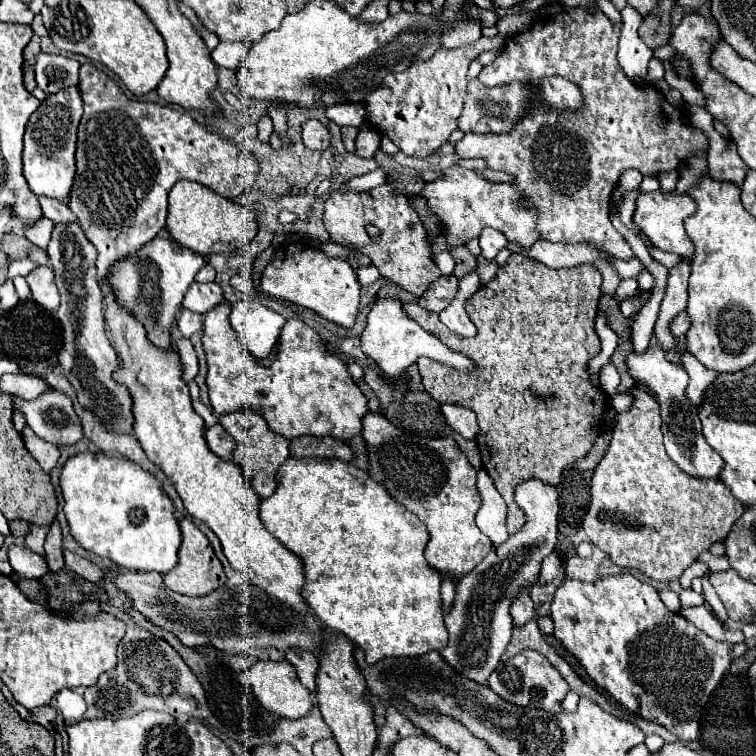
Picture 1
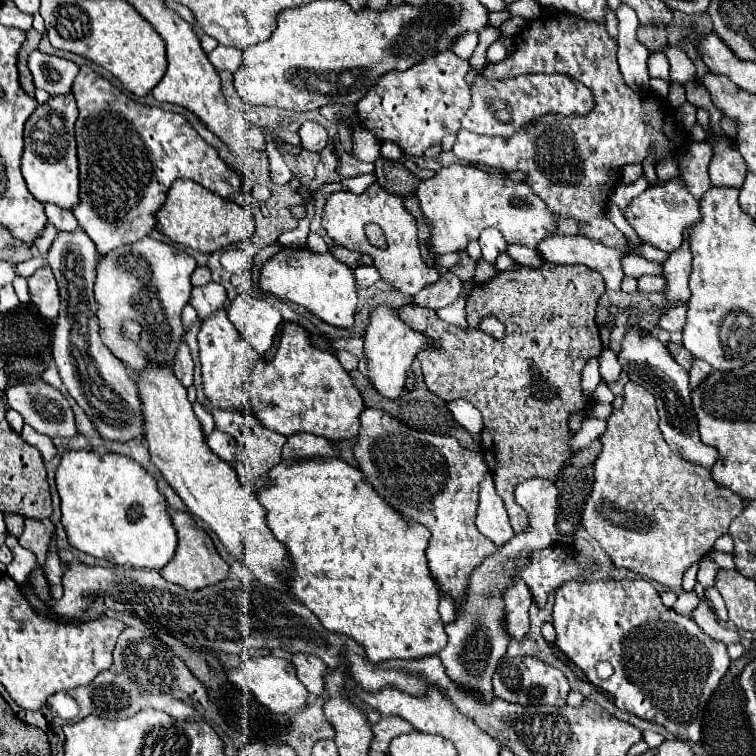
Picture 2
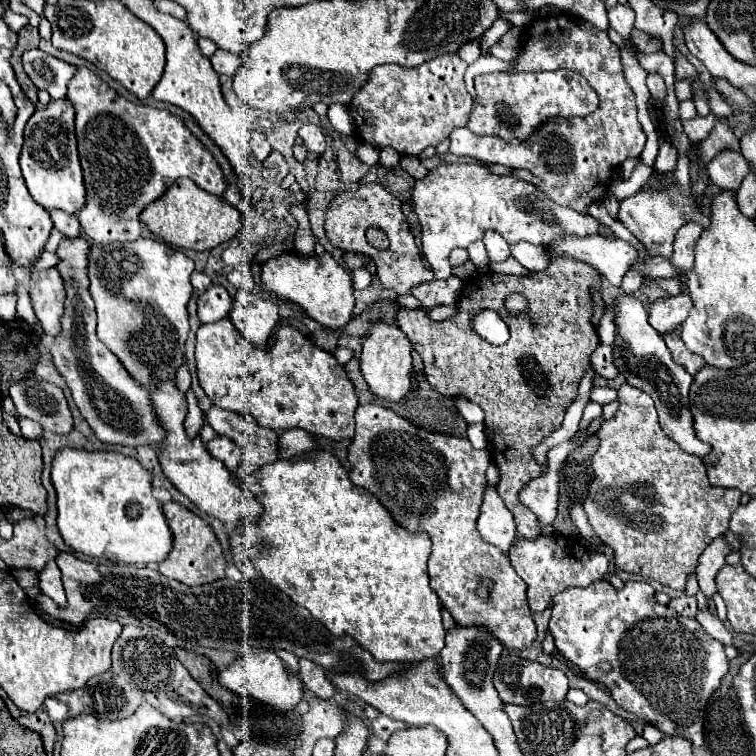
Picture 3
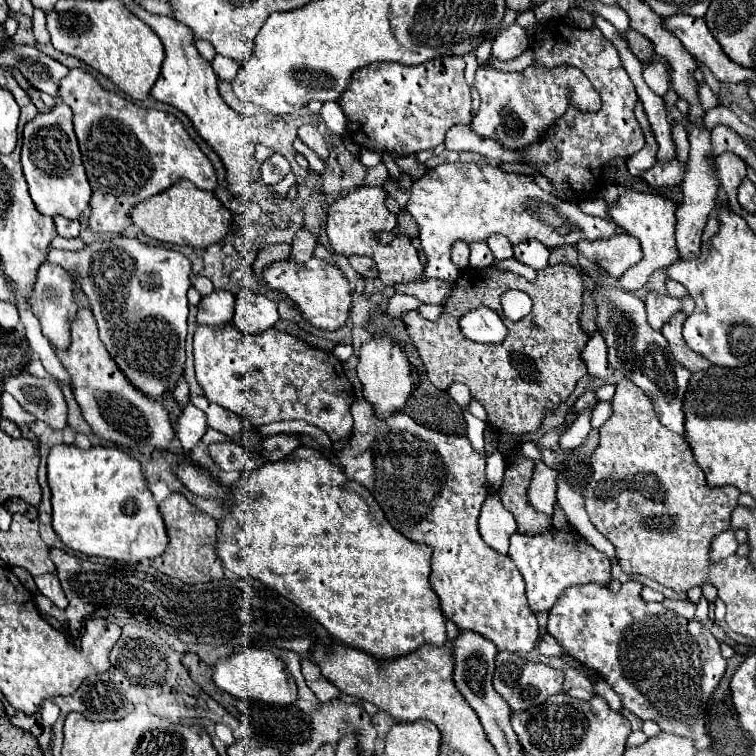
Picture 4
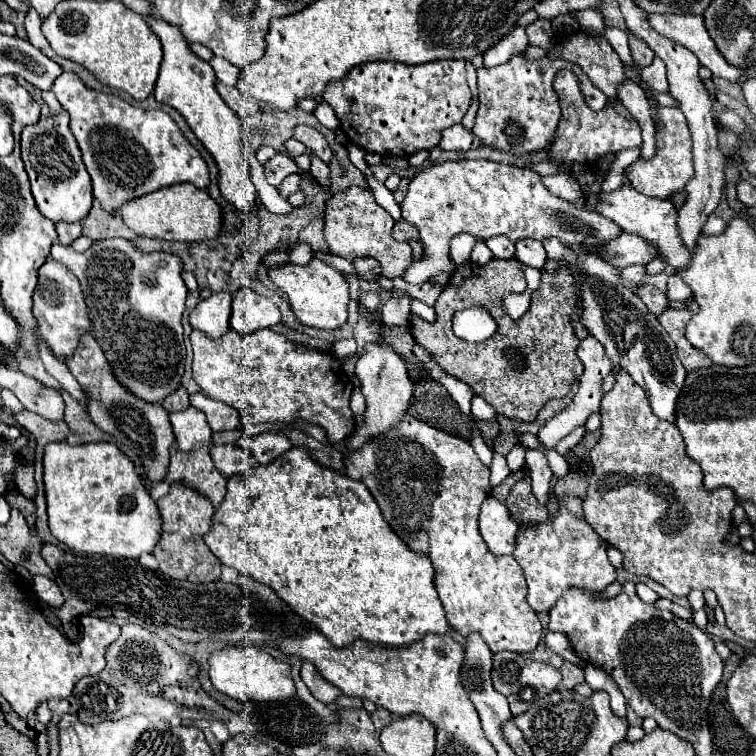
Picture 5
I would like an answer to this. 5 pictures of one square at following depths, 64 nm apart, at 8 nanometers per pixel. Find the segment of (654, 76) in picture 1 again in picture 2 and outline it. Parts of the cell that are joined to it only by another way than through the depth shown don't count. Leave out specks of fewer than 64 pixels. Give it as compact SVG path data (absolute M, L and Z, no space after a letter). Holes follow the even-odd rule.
M662 52L650 54L650 58L648 58L648 72L650 72L650 76L670 80L668 70L670 70L670 66L668 66L668 60L666 60L666 56Z

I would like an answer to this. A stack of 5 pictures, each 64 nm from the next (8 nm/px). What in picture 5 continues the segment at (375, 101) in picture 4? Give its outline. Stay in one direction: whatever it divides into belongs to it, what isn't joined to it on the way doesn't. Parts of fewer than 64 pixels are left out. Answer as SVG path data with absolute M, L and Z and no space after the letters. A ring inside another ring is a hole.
M436 60L432 64L396 64L396 62L380 62L380 64L362 64L360 68L352 68L352 72L340 80L340 84L332 84L328 92L318 102L328 102L342 124L348 140L366 152L376 152L382 156L412 156L420 150L432 150L442 140L442 130L460 124L464 114L468 112L472 100L472 92L466 84L464 76L464 60Z

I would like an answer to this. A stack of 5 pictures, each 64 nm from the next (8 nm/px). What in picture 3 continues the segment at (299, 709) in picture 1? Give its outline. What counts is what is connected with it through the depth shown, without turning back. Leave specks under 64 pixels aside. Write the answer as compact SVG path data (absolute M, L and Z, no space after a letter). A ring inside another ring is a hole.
M274 652L244 654L232 666L222 670L218 680L222 686L226 686L230 690L244 694L244 696L250 696L250 698L256 698L256 700L270 704L272 708L282 710L282 712L292 710L304 698L304 686L302 686L300 678Z

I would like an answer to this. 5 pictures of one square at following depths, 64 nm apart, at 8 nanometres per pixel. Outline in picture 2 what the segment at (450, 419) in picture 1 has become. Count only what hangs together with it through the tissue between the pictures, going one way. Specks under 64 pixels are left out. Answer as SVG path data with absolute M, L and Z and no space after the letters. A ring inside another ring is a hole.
M466 400L448 402L448 410L456 424L460 424L468 434L476 434L482 430L482 416L480 412Z

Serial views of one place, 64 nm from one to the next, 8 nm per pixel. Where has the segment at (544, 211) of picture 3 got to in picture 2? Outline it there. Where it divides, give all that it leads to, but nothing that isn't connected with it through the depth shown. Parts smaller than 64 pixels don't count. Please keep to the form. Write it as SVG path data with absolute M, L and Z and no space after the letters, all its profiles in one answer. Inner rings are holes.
M450 164L440 168L434 178L420 182L416 196L424 216L432 222L430 244L436 258L466 248L470 240L478 240L484 228L496 228L502 232L508 244L528 248L536 248L536 244L544 236L550 236L554 228L552 214L524 182L512 182L470 164Z

